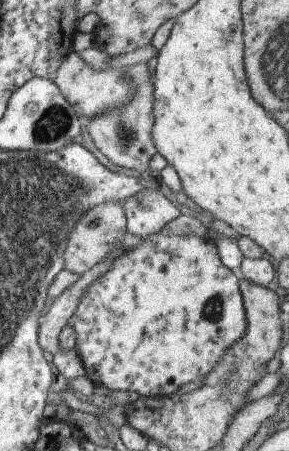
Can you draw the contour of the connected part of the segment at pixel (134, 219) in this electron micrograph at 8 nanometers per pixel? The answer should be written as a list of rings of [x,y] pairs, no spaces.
[[[147,188],[127,198],[121,205],[126,219],[126,232],[133,237],[149,237],[172,219],[180,209],[158,191]]]

